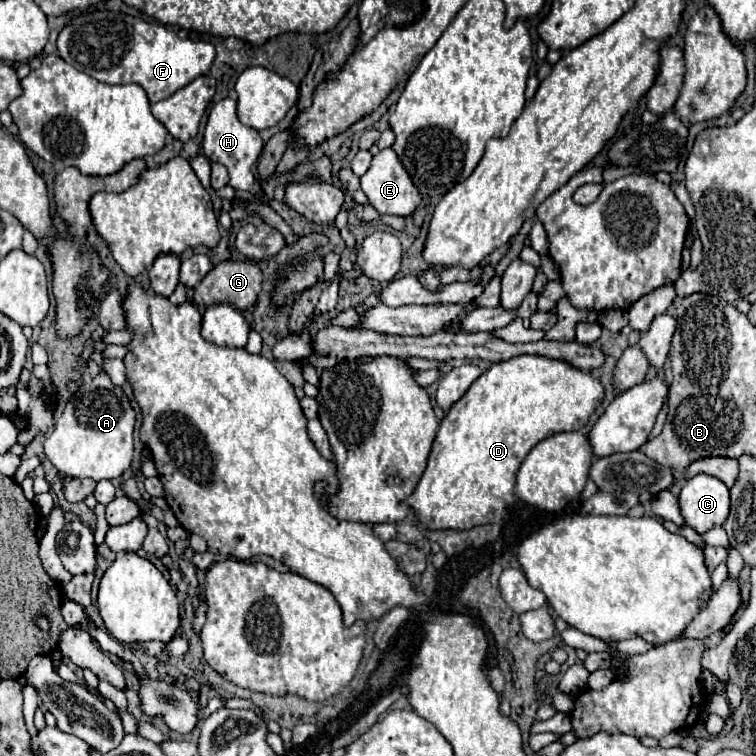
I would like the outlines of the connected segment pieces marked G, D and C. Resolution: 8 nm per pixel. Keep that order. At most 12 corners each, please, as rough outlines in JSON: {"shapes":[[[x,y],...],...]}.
{"shapes":[[[222,261],[194,287],[198,307],[256,303],[256,263]],[[560,359],[486,369],[406,503],[428,529],[500,521],[548,435],[604,385]],[[696,475],[680,491],[686,525],[718,527],[730,511],[728,487]]]}

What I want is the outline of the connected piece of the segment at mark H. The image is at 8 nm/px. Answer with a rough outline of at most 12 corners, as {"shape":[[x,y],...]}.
{"shape":[[236,101],[212,107],[202,149],[230,173],[232,189],[260,193],[252,167],[262,153]]}

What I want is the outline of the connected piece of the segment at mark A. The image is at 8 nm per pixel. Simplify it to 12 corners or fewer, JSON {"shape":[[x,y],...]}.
{"shape":[[104,371],[44,441],[68,477],[116,479],[136,413]]}

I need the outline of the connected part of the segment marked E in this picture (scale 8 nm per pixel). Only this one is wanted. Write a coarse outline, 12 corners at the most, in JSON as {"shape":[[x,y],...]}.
{"shape":[[392,149],[360,177],[370,205],[408,217],[420,191]]}

